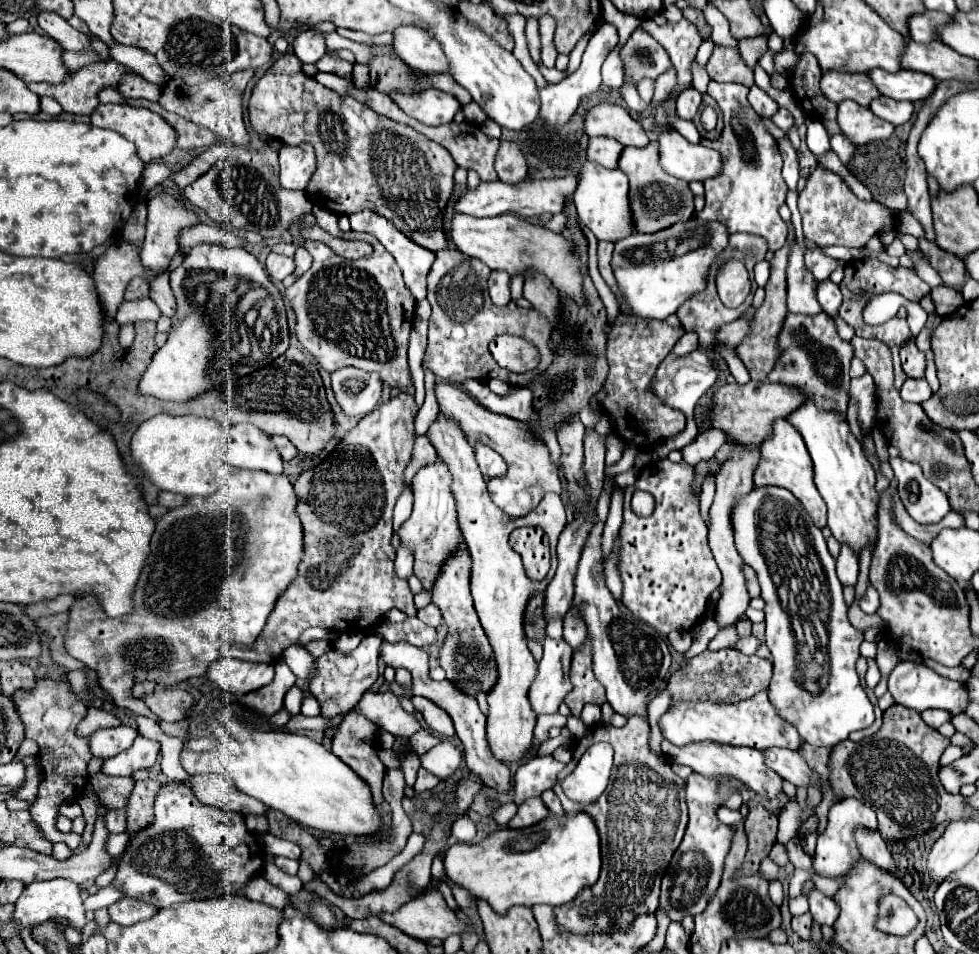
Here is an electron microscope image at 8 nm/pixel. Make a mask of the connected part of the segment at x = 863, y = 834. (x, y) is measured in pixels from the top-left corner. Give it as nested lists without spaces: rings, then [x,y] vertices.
[[[858,829],[856,831],[856,841],[860,847],[860,853],[866,861],[870,861],[872,865],[876,865],[878,869],[884,869],[888,873],[896,873],[896,863],[884,843],[884,839],[880,837],[878,831],[866,831],[866,829]]]

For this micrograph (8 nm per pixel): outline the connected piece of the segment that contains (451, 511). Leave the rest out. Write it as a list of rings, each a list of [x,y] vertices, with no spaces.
[[[440,461],[420,469],[412,479],[412,491],[414,491],[412,515],[402,523],[398,531],[402,543],[414,553],[414,575],[422,581],[428,593],[436,583],[436,573],[440,573],[444,557],[448,557],[448,553],[456,553],[456,545],[464,545],[466,549],[466,541],[456,521],[456,505],[450,491],[450,481],[452,481],[450,471]]]

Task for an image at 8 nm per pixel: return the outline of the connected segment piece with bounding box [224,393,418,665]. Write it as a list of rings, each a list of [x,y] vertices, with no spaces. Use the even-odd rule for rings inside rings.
[[[398,393],[360,419],[328,459],[298,477],[294,483],[298,495],[296,511],[304,527],[304,557],[298,577],[278,599],[254,645],[232,645],[224,649],[224,657],[274,665],[282,651],[294,645],[308,627],[328,627],[346,633],[378,625],[390,609],[416,615],[408,581],[394,573],[396,551],[390,545],[394,533],[392,509],[402,489],[408,487],[404,469],[412,461],[416,411],[414,397]]]

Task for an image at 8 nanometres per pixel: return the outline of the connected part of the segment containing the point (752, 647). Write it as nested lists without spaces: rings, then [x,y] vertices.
[[[742,637],[742,639],[736,643],[734,649],[742,651],[742,653],[746,653],[746,655],[752,655],[752,653],[758,651],[758,647],[760,647],[760,641],[758,641],[756,637]]]

